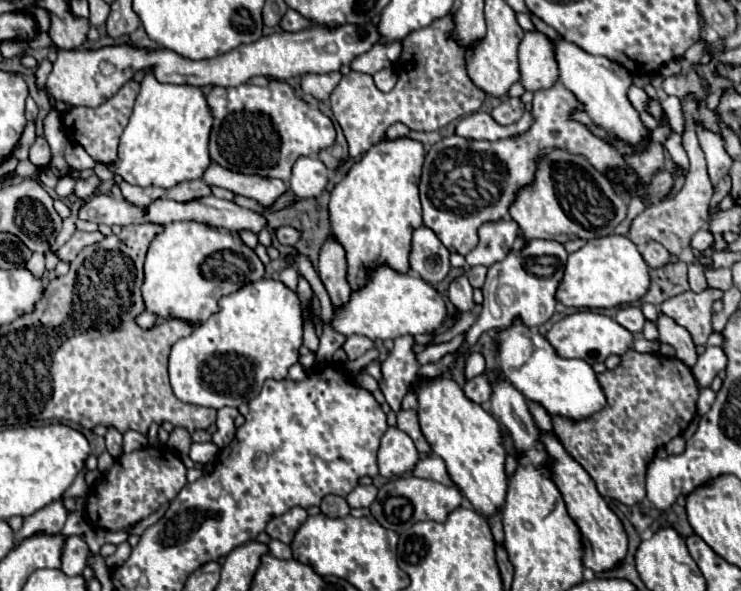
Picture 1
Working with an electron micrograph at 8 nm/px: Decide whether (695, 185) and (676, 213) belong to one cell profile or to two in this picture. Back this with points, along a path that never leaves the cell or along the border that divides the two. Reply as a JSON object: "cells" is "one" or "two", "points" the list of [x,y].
{"cells":"one","points":[[686,199]]}

